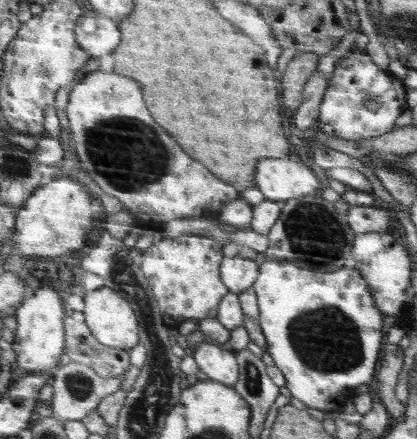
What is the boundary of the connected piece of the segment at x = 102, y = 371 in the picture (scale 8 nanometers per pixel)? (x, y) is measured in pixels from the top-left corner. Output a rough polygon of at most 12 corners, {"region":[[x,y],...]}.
{"region":[[69,315],[66,354],[101,377],[131,369],[130,350],[101,343]]}

